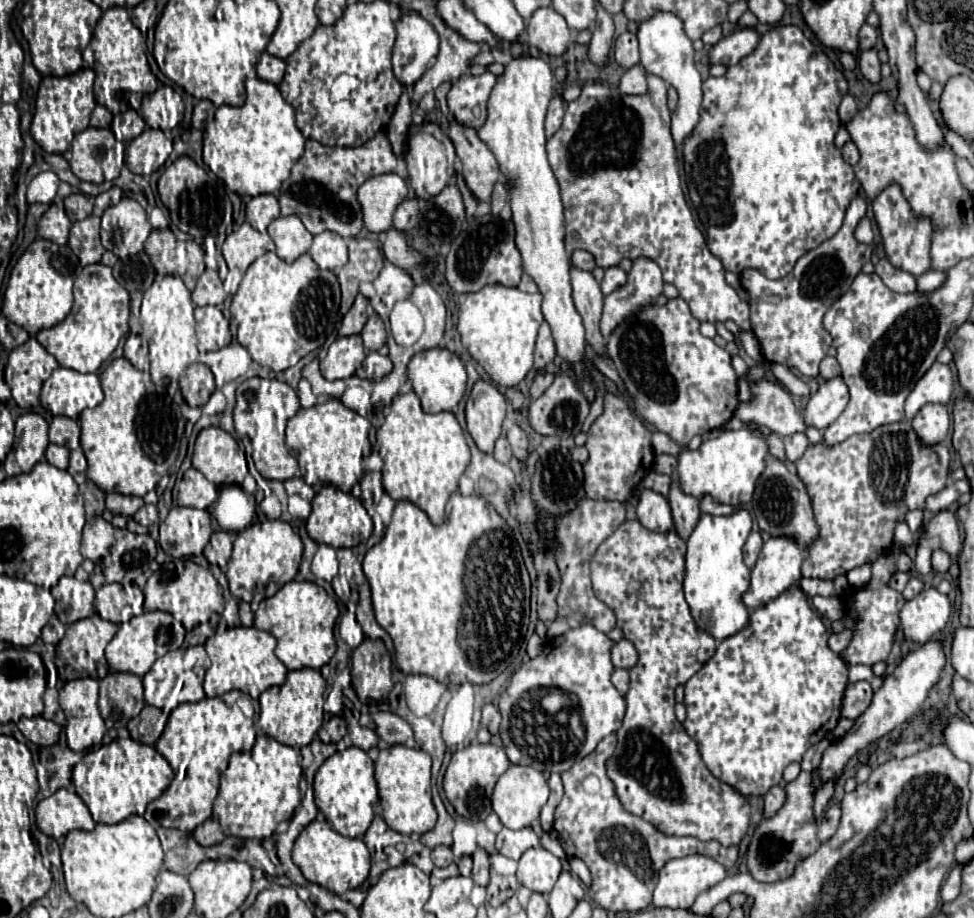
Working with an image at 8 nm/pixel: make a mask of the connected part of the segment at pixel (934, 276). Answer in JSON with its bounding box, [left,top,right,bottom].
[917,269,945,293]

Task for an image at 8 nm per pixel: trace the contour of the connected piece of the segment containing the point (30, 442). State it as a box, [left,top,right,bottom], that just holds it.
[5,413,47,475]

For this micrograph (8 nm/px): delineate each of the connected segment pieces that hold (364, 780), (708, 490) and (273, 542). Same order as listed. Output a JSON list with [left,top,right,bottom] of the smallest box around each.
[[315,747,379,837],[677,427,769,507],[227,521,303,603]]

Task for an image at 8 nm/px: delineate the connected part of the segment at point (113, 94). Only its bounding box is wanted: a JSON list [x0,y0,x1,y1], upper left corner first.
[89,7,159,115]

